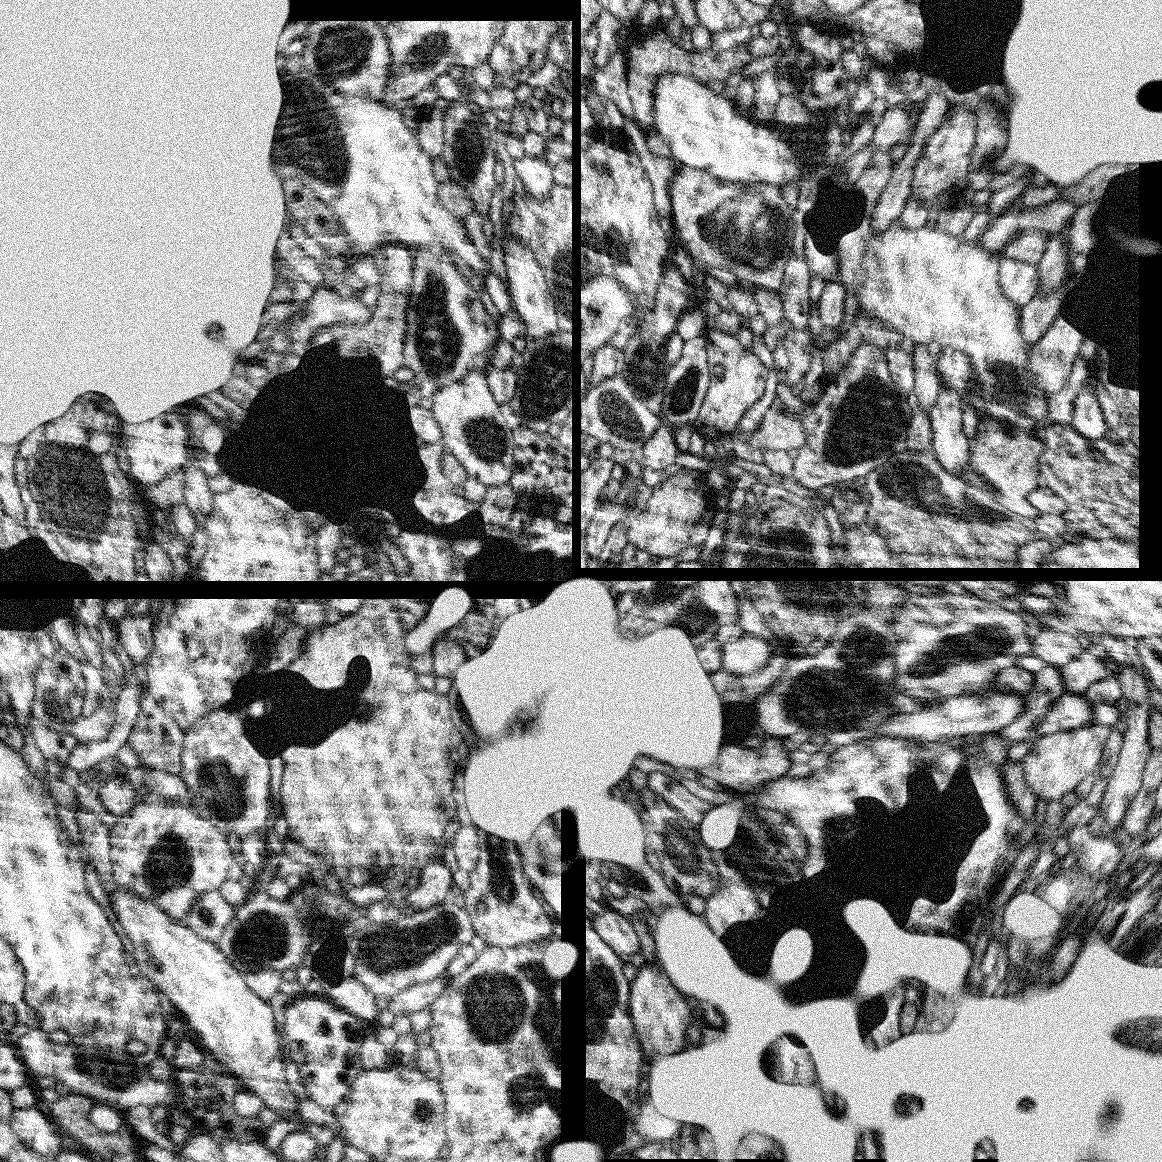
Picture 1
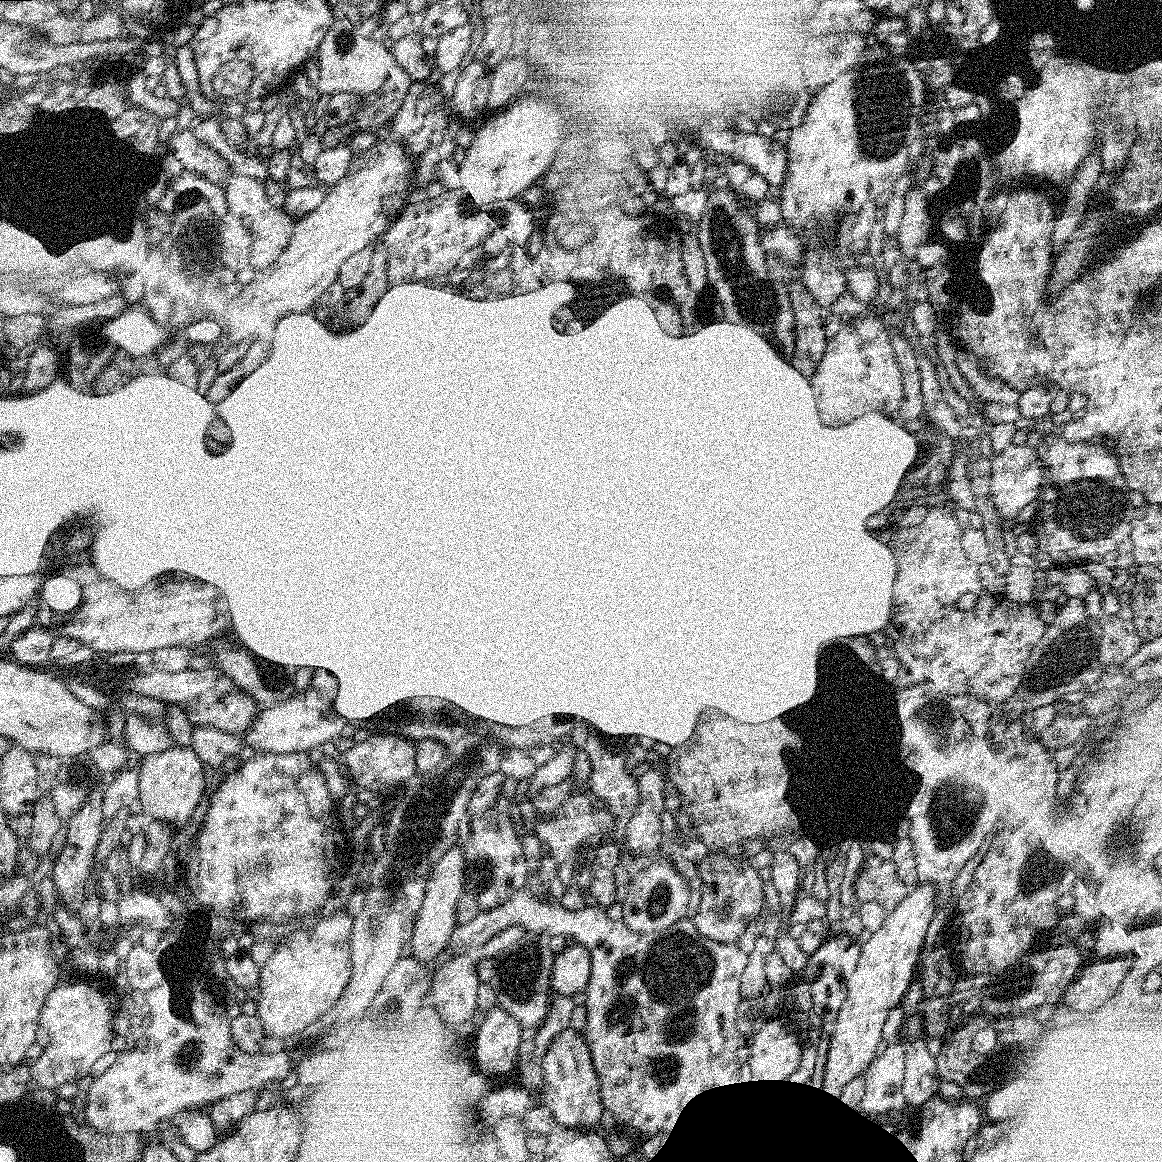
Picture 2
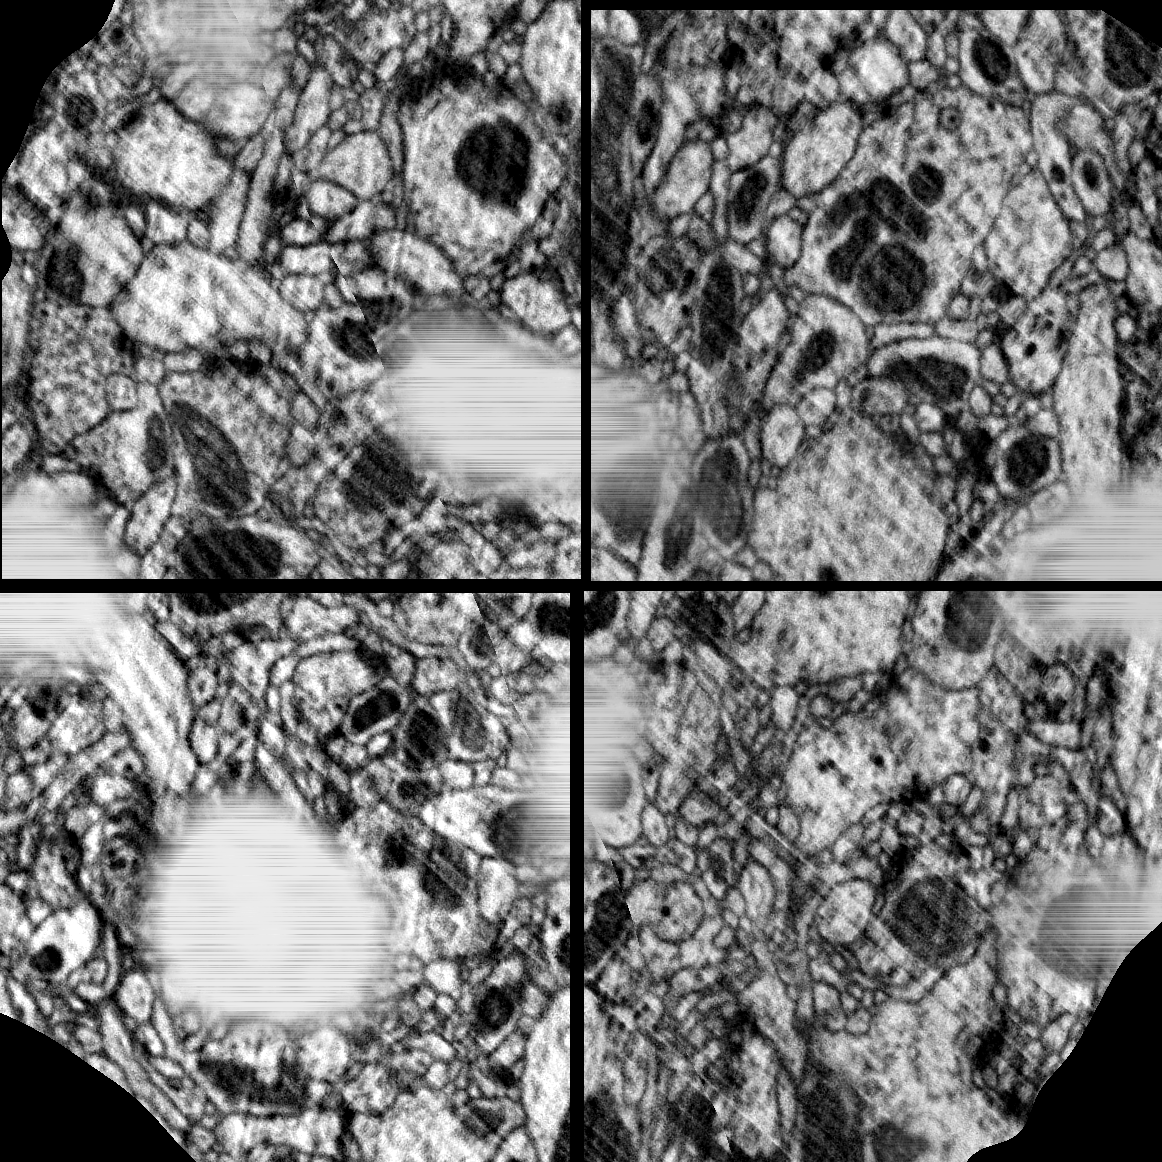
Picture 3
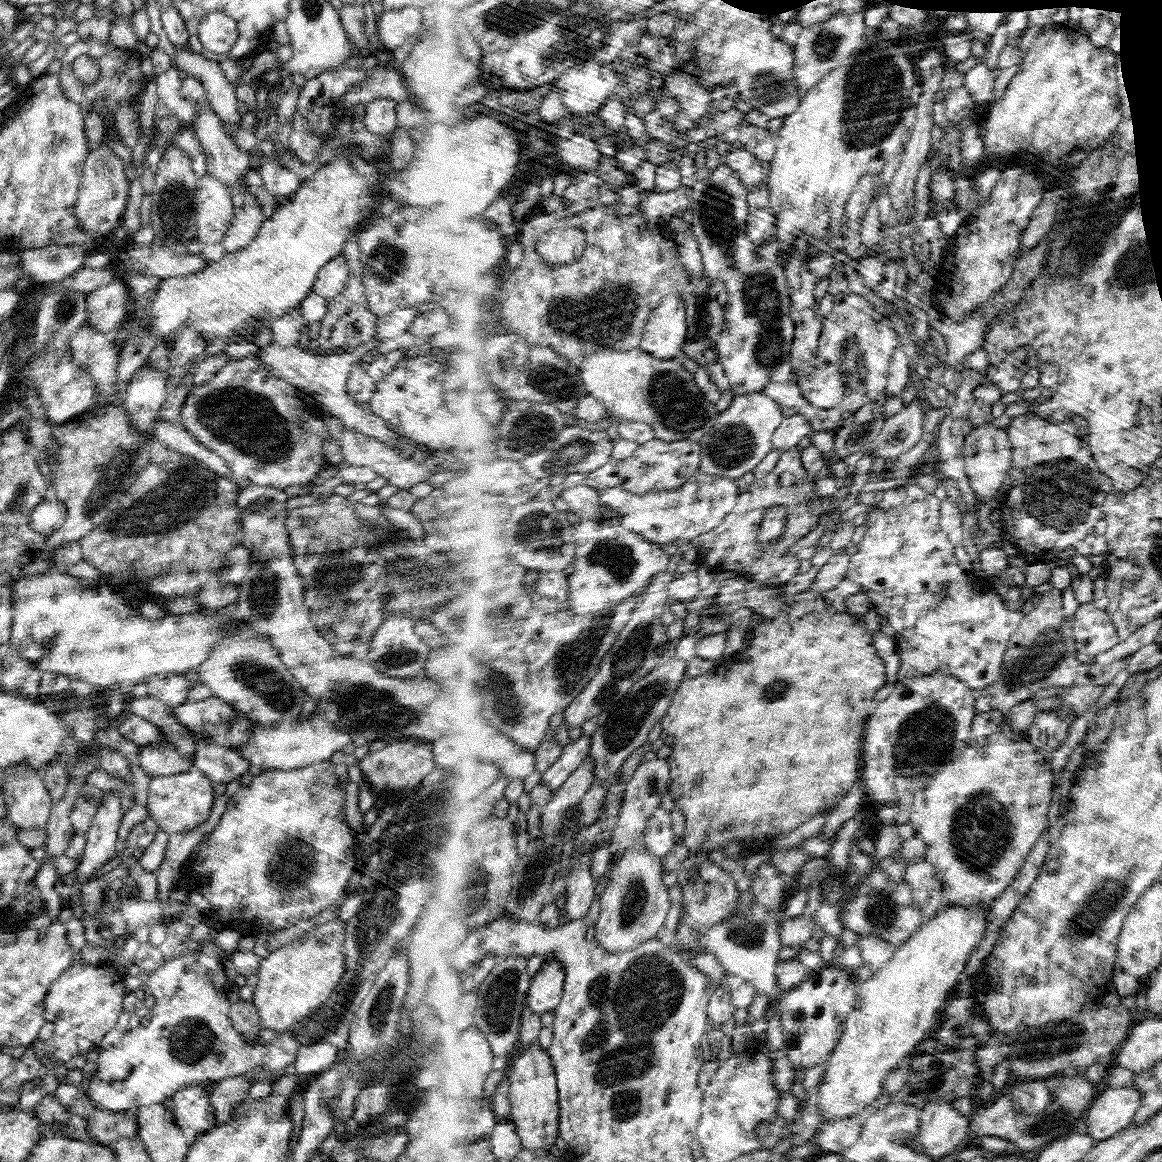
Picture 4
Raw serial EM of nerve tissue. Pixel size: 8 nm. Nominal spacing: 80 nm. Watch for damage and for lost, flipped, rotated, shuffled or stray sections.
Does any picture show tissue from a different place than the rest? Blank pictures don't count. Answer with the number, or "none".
none

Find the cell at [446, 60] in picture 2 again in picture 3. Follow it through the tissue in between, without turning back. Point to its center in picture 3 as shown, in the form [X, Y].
[134, 995]

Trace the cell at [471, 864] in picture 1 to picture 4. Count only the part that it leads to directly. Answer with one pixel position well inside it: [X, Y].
[657, 834]

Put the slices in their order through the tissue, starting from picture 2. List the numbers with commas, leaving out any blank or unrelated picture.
2, 4, 3, 1

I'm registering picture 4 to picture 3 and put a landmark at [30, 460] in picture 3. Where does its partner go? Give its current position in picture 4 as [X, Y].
[9, 401]

